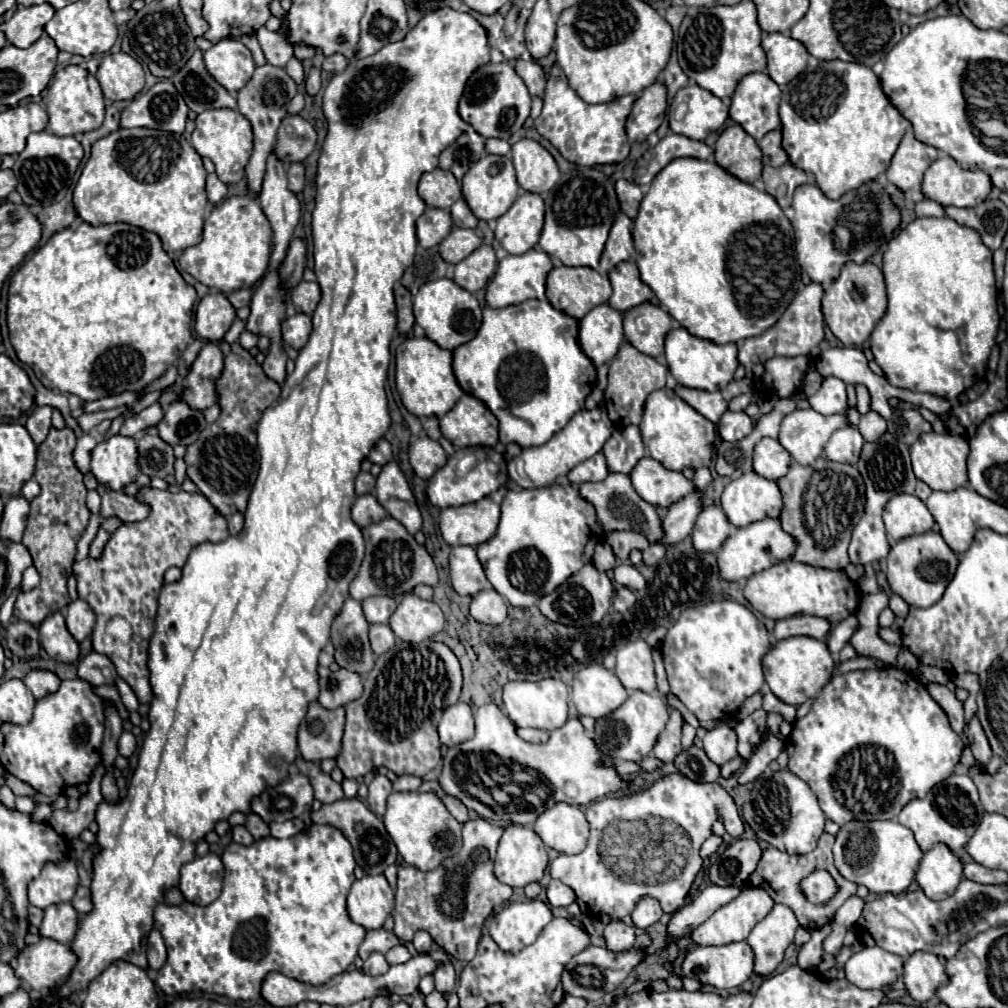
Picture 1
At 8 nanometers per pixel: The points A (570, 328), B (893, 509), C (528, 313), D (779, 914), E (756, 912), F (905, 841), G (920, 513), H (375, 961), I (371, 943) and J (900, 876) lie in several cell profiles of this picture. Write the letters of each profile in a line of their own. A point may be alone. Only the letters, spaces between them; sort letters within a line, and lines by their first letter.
A C
B G
D
E
F J
H
I

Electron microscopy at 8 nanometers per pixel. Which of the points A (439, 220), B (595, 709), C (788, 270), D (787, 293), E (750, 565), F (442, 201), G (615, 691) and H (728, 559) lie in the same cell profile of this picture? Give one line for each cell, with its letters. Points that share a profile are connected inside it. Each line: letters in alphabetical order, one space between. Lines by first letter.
A
B G
C D
E H
F

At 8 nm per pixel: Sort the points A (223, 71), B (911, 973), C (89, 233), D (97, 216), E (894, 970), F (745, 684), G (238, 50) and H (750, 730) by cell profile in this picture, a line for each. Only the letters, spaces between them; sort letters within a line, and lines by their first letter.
A G
B
C
D
E
F
H

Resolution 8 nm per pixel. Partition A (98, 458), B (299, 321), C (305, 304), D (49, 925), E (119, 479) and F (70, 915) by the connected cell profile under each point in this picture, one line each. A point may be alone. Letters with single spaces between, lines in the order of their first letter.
A E
B
C
D F

